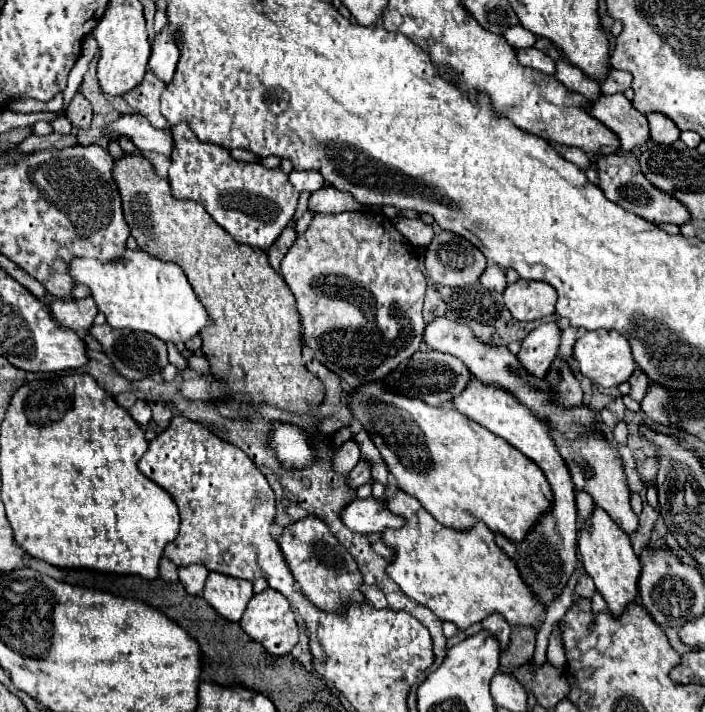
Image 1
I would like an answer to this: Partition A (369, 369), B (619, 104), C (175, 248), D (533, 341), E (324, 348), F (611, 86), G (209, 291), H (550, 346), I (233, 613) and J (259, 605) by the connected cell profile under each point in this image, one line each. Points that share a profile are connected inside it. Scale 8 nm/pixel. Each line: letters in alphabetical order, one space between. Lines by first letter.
A E
B
C G
D H
F
I
J

